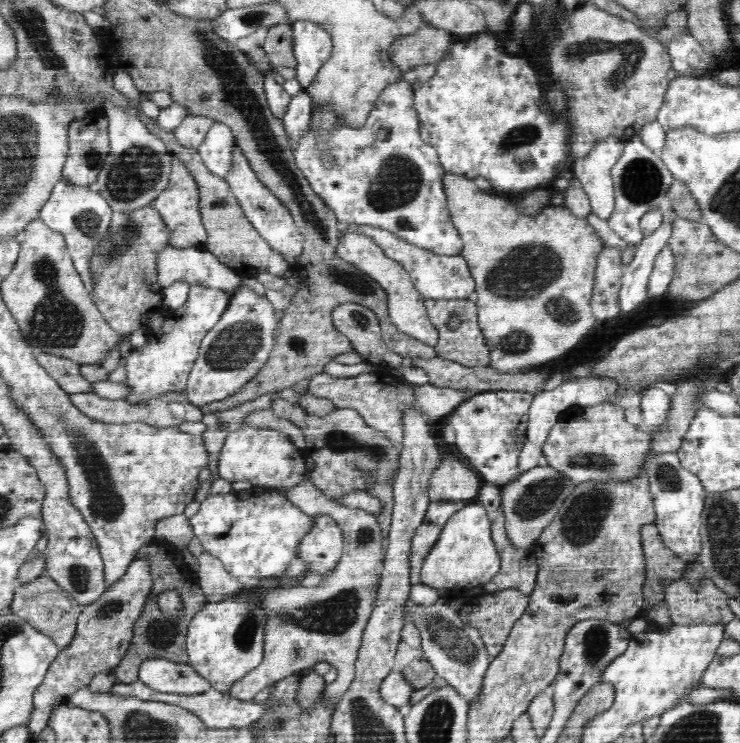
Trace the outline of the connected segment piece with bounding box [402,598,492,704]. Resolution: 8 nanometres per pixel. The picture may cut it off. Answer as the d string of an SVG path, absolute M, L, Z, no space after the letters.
M440 598L437 603L424 607L412 600L403 605L402 612L406 623L414 623L421 636L421 648L425 658L436 671L437 678L442 678L469 704L478 697L479 689L492 659L485 648L480 633L471 626L465 625L458 611L453 610L450 600Z

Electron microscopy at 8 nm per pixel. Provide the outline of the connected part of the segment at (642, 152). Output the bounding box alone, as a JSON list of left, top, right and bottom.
[607,136,675,245]

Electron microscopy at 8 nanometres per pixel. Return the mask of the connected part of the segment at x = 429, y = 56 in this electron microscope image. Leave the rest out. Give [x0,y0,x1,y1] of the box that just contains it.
[389,21,454,72]

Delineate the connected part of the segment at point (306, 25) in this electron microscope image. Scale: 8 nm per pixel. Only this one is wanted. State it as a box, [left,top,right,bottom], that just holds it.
[290,20,332,88]

